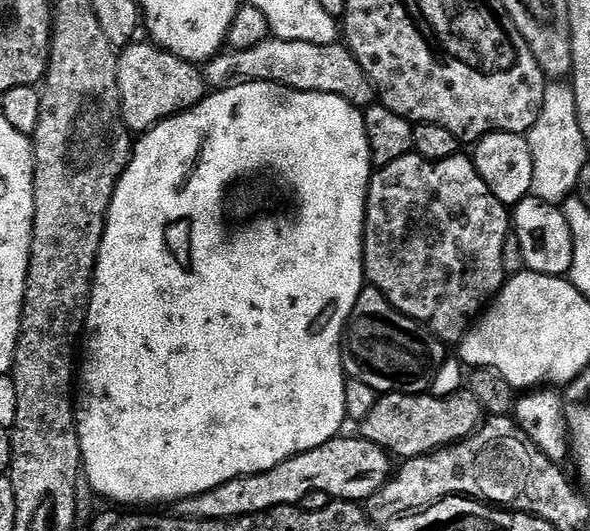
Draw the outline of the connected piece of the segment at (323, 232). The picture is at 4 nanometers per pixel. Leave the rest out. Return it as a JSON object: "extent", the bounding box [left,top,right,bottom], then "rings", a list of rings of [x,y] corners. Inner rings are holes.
{"extent":[74,81,373,506],"rings":[[[269,81],[238,82],[232,88],[212,91],[188,112],[179,112],[167,120],[162,120],[161,123],[142,133],[134,141],[131,160],[117,182],[111,205],[107,211],[107,225],[103,230],[99,246],[99,257],[95,263],[91,286],[91,299],[87,305],[85,325],[87,345],[84,348],[82,345],[81,348],[83,369],[80,372],[78,369],[77,372],[77,399],[74,401],[74,406],[75,423],[79,426],[79,445],[83,455],[81,468],[85,473],[86,483],[87,480],[91,483],[93,491],[100,492],[101,495],[108,496],[109,499],[116,500],[119,504],[127,504],[119,506],[155,506],[151,504],[163,504],[166,500],[168,502],[183,500],[186,496],[196,496],[205,490],[213,490],[238,476],[252,476],[258,472],[273,470],[273,466],[285,462],[290,456],[313,450],[338,437],[344,431],[342,430],[343,423],[347,424],[349,420],[345,408],[345,392],[349,380],[343,370],[343,330],[347,327],[349,314],[365,287],[363,227],[367,217],[367,187],[371,184],[372,175],[373,165],[369,138],[365,134],[363,112],[358,107],[345,98],[334,96],[331,93],[298,92],[285,85],[271,84]]]}

